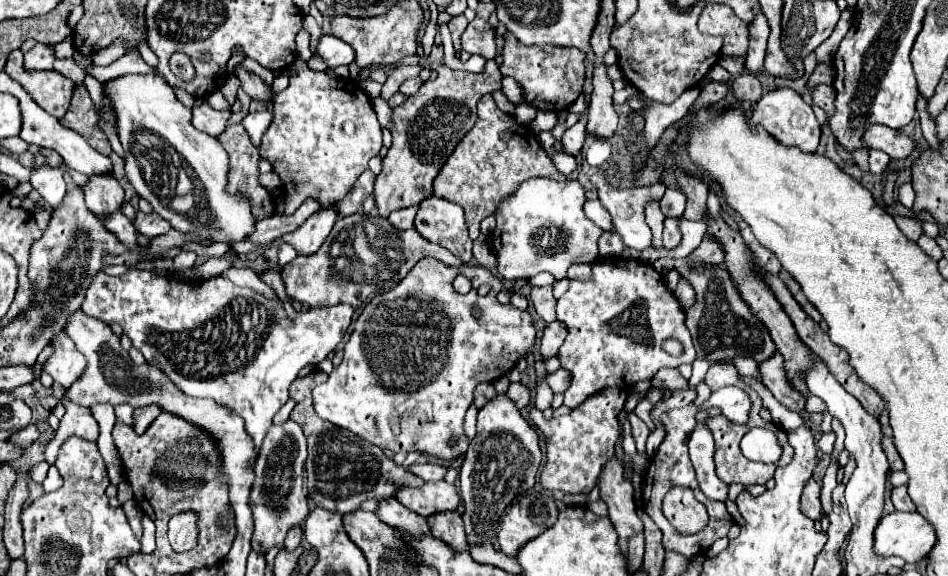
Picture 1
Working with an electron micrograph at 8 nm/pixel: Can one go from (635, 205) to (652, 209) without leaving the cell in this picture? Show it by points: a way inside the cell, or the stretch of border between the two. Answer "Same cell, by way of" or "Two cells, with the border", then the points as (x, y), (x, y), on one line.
Two cells, with the border (652, 248), (653, 234), (651, 228), (649, 227), (649, 225), (647, 225), (645, 219), (645, 205), (647, 204), (647, 201), (659, 200)

